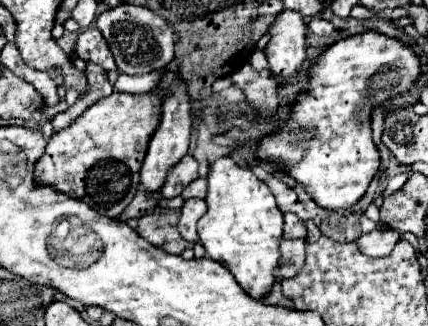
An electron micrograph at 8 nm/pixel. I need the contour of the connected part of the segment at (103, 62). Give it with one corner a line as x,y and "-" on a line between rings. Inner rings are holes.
87,29
87,31
79,33
79,37
77,37
77,53
79,53
81,59
97,63
105,71
111,71
111,69
117,67
99,29

